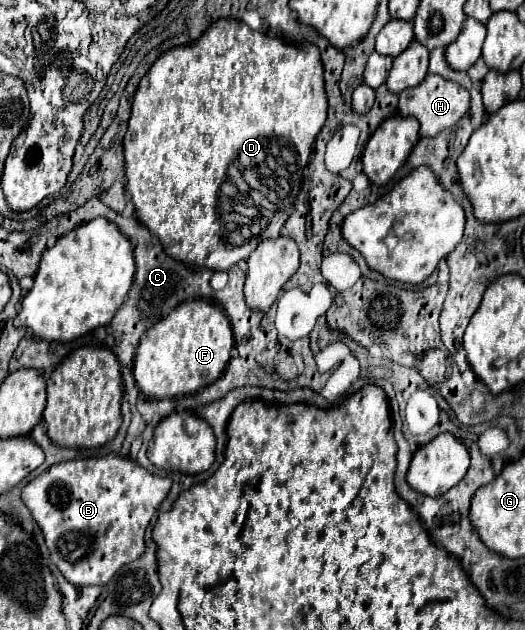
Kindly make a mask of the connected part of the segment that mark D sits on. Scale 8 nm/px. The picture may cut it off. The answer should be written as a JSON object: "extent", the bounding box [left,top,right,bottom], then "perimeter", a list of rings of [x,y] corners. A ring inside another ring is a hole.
{"extent":[123,18,327,270],"perimeter":[[[233,18],[213,22],[193,44],[171,48],[169,52],[159,56],[137,86],[129,116],[129,128],[127,128],[129,134],[125,134],[125,150],[123,150],[125,178],[127,178],[125,190],[129,192],[131,202],[135,204],[137,218],[153,236],[157,236],[163,250],[171,258],[191,266],[229,270],[239,260],[247,260],[253,248],[263,238],[277,238],[281,234],[281,226],[293,212],[293,202],[301,188],[303,170],[309,162],[313,142],[321,132],[325,118],[327,118],[327,96],[323,90],[323,64],[315,44],[307,44],[303,48],[287,44],[281,38],[269,38],[265,32],[253,32],[247,28],[247,24]]]}

